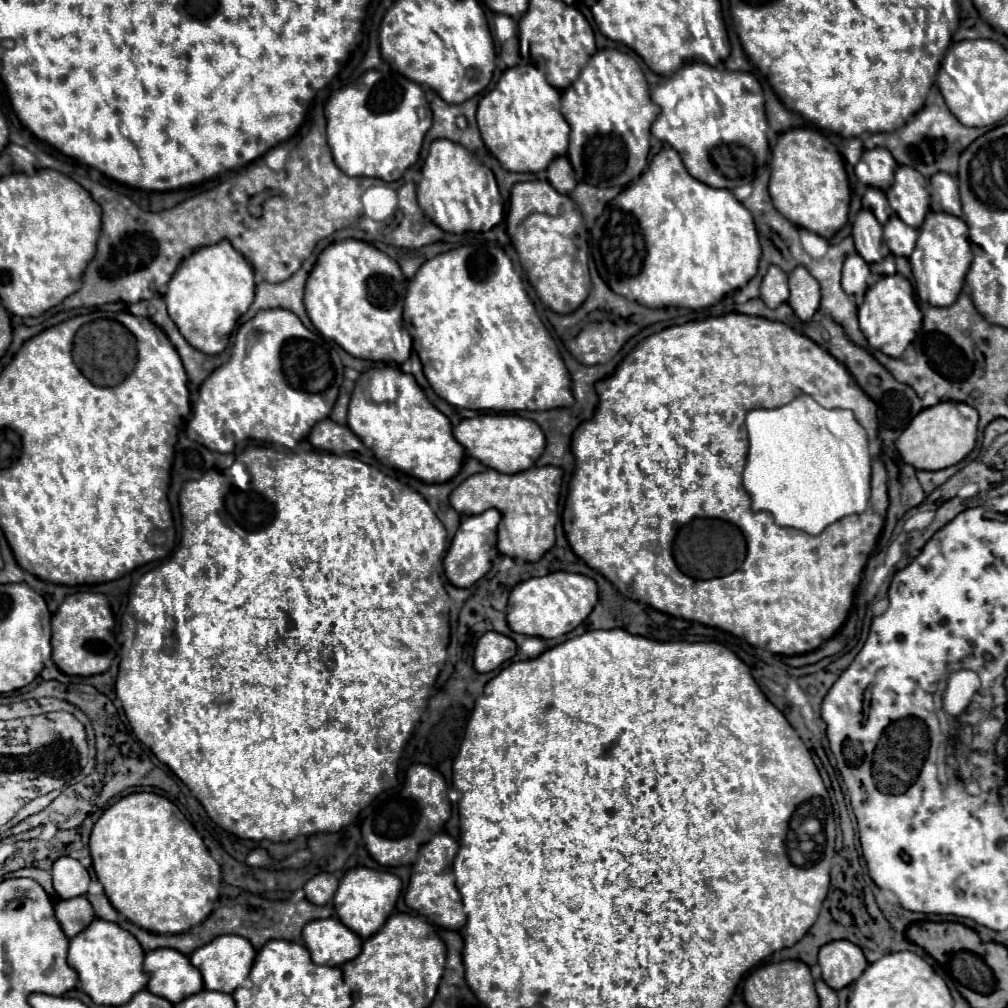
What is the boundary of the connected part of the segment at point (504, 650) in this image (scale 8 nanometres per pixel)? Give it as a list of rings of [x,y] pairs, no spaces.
[[[485,632],[475,646],[473,666],[477,672],[491,672],[499,668],[503,662],[511,660],[515,654],[517,646],[511,638],[499,632]]]

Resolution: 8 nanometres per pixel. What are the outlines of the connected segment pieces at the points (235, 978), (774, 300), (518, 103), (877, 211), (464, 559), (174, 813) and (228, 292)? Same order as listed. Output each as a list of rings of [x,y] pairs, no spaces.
[[[225,934],[215,938],[213,942],[197,948],[191,956],[189,956],[191,964],[201,972],[203,976],[203,984],[207,990],[219,990],[219,992],[227,992],[231,994],[235,988],[239,988],[245,980],[247,974],[251,970],[251,964],[255,960],[255,948],[251,946],[251,942],[243,936],[235,936],[235,934]]]
[[[769,266],[767,274],[761,282],[761,300],[769,308],[777,308],[779,304],[787,302],[789,288],[787,288],[787,274],[779,266]]]
[[[531,64],[503,72],[497,86],[487,92],[477,108],[477,124],[489,152],[509,172],[541,172],[551,160],[567,154],[569,126],[561,116],[561,92]]]
[[[867,188],[865,196],[863,196],[863,206],[867,210],[871,210],[881,224],[885,224],[889,220],[889,216],[891,216],[891,208],[887,206],[887,198],[885,198],[885,194],[881,190]]]
[[[487,510],[477,516],[463,516],[461,526],[455,538],[451,540],[451,546],[443,558],[444,574],[453,586],[469,588],[489,572],[493,560],[499,555],[499,551],[494,551],[498,550],[497,524],[499,520],[501,520],[501,514],[497,510]]]
[[[135,792],[109,806],[95,822],[91,832],[91,858],[99,882],[113,908],[133,924],[155,934],[181,934],[201,924],[219,898],[221,868],[211,858],[201,836],[183,816],[183,812],[165,796],[153,792]]]
[[[227,242],[203,246],[181,262],[167,284],[167,312],[191,346],[203,354],[217,356],[225,350],[229,336],[255,298],[253,266]]]

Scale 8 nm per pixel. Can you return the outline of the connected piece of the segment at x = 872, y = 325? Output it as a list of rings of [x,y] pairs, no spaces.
[[[901,274],[879,278],[867,290],[865,302],[859,308],[859,326],[873,348],[881,350],[887,356],[899,358],[921,330],[921,310],[917,308],[911,282]]]

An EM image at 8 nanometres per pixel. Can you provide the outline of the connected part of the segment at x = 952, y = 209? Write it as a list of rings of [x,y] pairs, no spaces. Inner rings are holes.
[[[937,172],[931,176],[931,200],[941,206],[943,212],[961,216],[961,200],[959,200],[959,188],[951,174]]]

